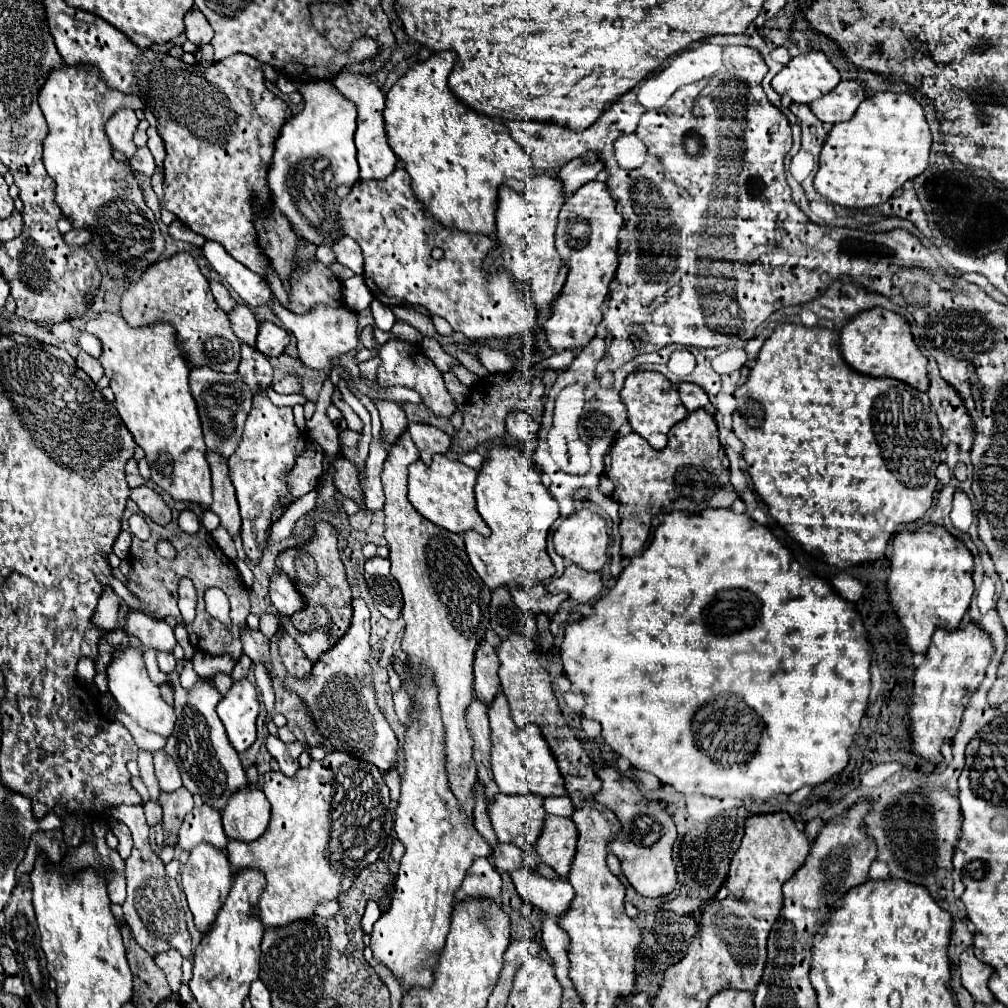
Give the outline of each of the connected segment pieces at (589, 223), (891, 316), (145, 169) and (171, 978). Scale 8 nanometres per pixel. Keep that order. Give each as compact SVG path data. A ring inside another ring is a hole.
M598 180L580 186L562 206L556 248L564 258L564 264L568 264L568 276L560 296L550 306L550 318L544 322L546 338L552 348L572 348L578 352L592 338L588 336L588 330L596 330L602 322L602 304L608 296L608 284L618 268L618 230L622 228L622 222L608 186Z
M872 308L848 320L848 324L840 330L840 354L860 374L874 378L896 378L916 390L928 390L928 358L914 344L908 322L892 310Z
M144 146L144 148L136 148L136 154L132 156L130 166L132 166L134 170L138 170L138 172L146 174L146 176L152 176L152 172L154 172L156 164L154 164L154 158L152 158L152 154L150 154L148 146Z
M174 950L172 952L162 952L162 954L156 954L154 962L166 974L166 980L168 980L172 992L178 994L178 990L180 990L180 976L182 976L182 972L180 972L180 968L182 968L180 954L176 954Z

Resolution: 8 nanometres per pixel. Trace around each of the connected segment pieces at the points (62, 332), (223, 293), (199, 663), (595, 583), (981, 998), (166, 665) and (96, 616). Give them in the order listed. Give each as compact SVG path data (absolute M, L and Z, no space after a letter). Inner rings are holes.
M66 320L66 322L60 322L60 324L56 324L56 326L48 326L48 330L50 330L54 336L58 336L58 340L62 340L62 342L68 342L68 340L72 338L72 326L70 326L68 320Z
M210 280L210 290L212 290L212 294L214 294L214 298L216 298L216 302L224 308L224 312L228 312L230 314L230 310L232 310L232 306L236 304L236 300L230 296L230 292L228 292L228 288L224 286L224 284L220 284L220 282L216 282L216 280Z
M196 652L192 658L194 670L198 672L200 678L214 678L218 672L226 672L230 674L232 668L236 666L236 658L232 658L230 654L222 654L222 656L210 656L210 654L202 654Z
M576 564L566 566L564 574L548 584L554 592L566 592L574 602L592 602L602 594L600 572L586 572Z
M966 950L960 954L960 974L962 974L962 986L972 994L976 1002L994 1002L994 996L988 988L988 980L992 976L992 968L984 962L980 962L972 950Z
M160 652L156 658L158 658L158 668L164 674L172 674L176 670L176 660L174 660L172 652Z
M104 588L100 602L92 614L92 624L100 632L114 632L114 630L126 632L126 616L128 616L128 604L112 588Z

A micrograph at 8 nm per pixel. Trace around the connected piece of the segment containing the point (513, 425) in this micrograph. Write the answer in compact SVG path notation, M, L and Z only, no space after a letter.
M510 410L506 416L506 430L516 440L534 440L538 428L538 422L524 410Z

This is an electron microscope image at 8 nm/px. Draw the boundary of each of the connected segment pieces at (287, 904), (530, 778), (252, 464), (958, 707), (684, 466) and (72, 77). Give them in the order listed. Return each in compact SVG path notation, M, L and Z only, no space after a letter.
M332 750L324 760L312 760L306 768L300 768L294 776L282 772L266 772L264 788L272 814L266 832L254 842L228 842L228 860L232 870L240 868L260 868L268 880L266 890L260 896L260 920L264 926L286 926L288 922L308 918L314 914L314 906L322 900L336 898L346 884L354 882L360 870L378 860L380 850L384 848L386 836L390 836L394 818L390 810L388 786L382 778L382 772L360 758L354 758L348 752Z
M502 692L496 694L494 702L488 710L490 718L490 764L494 782L498 784L502 794L538 794L538 796L566 796L564 778L558 770L556 758L552 756L548 742L542 736L542 730L536 724L528 724L526 728L518 728L512 722L510 708L506 696Z
M266 390L258 392L252 404L252 412L248 414L244 436L236 448L236 452L228 458L230 478L236 488L240 516L242 516L242 542L244 550L252 562L258 562L262 556L262 548L266 542L266 530L270 528L270 512L278 502L288 502L288 488L284 484L286 472L292 468L296 454L300 454L306 446L306 434L298 432L294 424L292 408L278 408L270 402Z
M968 622L964 630L936 630L932 644L926 652L926 660L916 668L914 690L910 694L910 740L912 752L928 762L942 762L942 746L952 742L976 686L984 680L986 666L992 658L992 640L976 624Z
M700 410L688 414L672 426L664 450L654 450L642 436L618 436L610 448L610 466L606 476L614 482L614 496L620 502L620 536L622 556L632 558L644 550L650 536L652 516L660 512L698 514L704 508L730 508L738 498L728 482L728 474L718 458L718 426L716 420Z
M80 64L80 66L64 66L64 68L50 70L44 86L40 88L38 104L40 104L40 110L42 110L42 114L44 114L44 118L46 118L46 124L48 124L48 136L44 138L44 166L46 166L48 174L54 178L54 182L56 182L56 204L62 208L62 214L72 220L72 226L74 226L74 228L88 228L88 230L92 232L92 246L104 256L106 268L108 268L108 272L110 272L114 278L118 278L118 274L128 274L130 278L138 278L138 274L142 274L142 272L148 268L148 264L154 264L154 262L158 260L160 252L164 250L164 238L162 238L162 234L160 234L160 228L158 228L158 224L156 224L156 218L154 218L152 210L146 206L146 202L144 202L144 198L142 198L142 192L140 192L140 188L138 188L138 184L136 184L136 178L134 178L134 174L132 174L132 168L130 168L128 164L124 164L124 162L114 160L114 156L112 156L112 146L110 146L110 142L108 142L108 138L106 138L106 132L104 132L104 124L106 124L106 120L112 116L112 112L116 112L118 108L129 106L129 108L134 111L145 109L142 98L138 98L136 94L124 94L124 92L120 92L120 90L110 88L110 86L100 78L100 72L98 72L94 66L88 66L88 64L82 66L82 64Z

